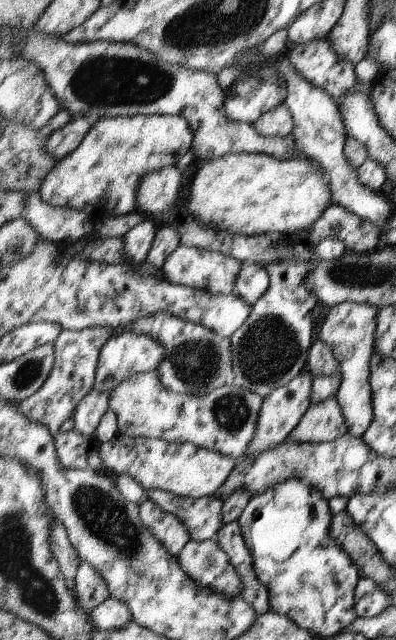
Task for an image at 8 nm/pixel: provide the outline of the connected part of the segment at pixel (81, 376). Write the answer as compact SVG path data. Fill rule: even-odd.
M89 328L75 331L65 330L55 342L57 365L53 368L49 380L33 397L19 403L20 409L30 420L42 422L50 428L52 434L60 434L66 420L75 416L82 401L95 388L97 370L102 349L111 336L118 330L113 328Z

